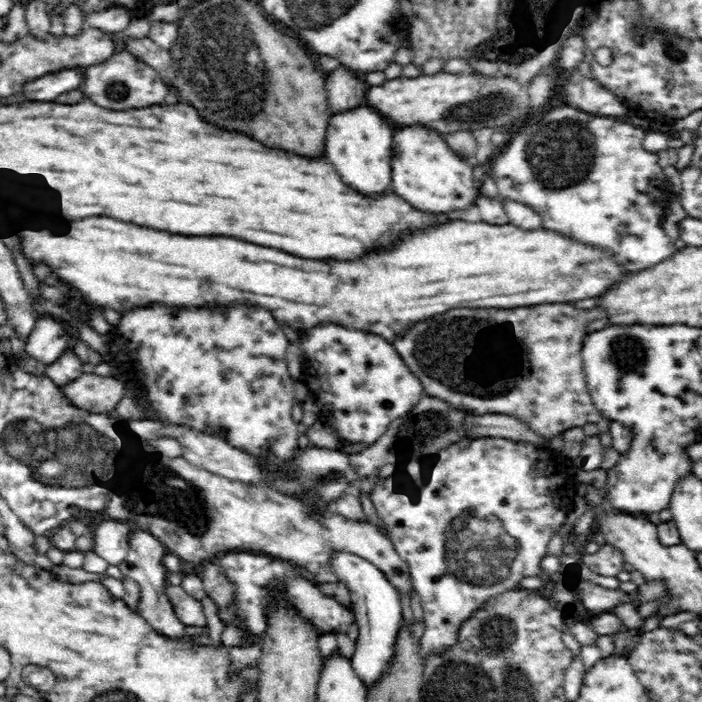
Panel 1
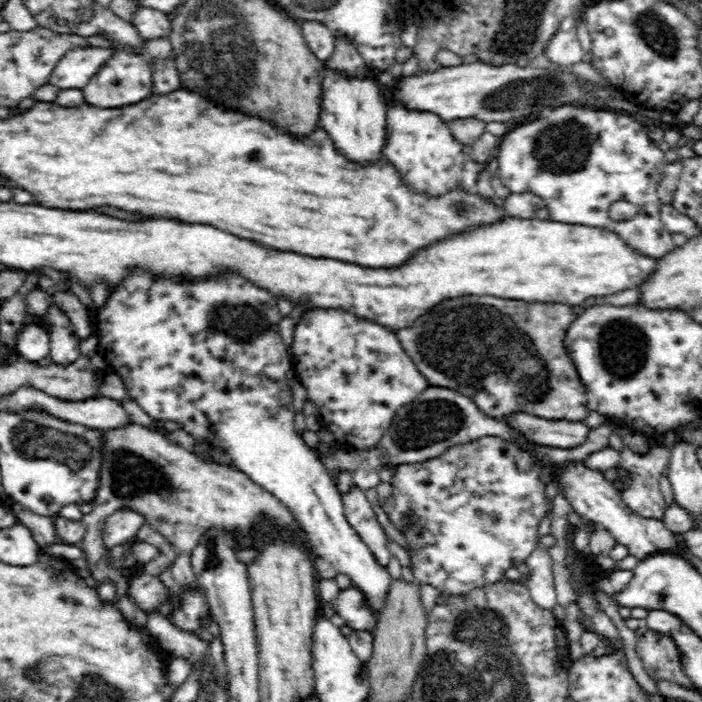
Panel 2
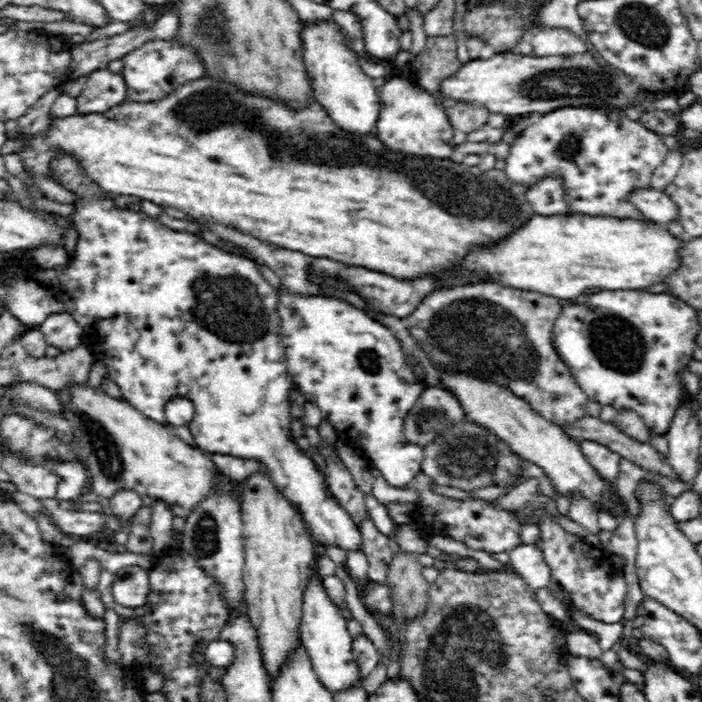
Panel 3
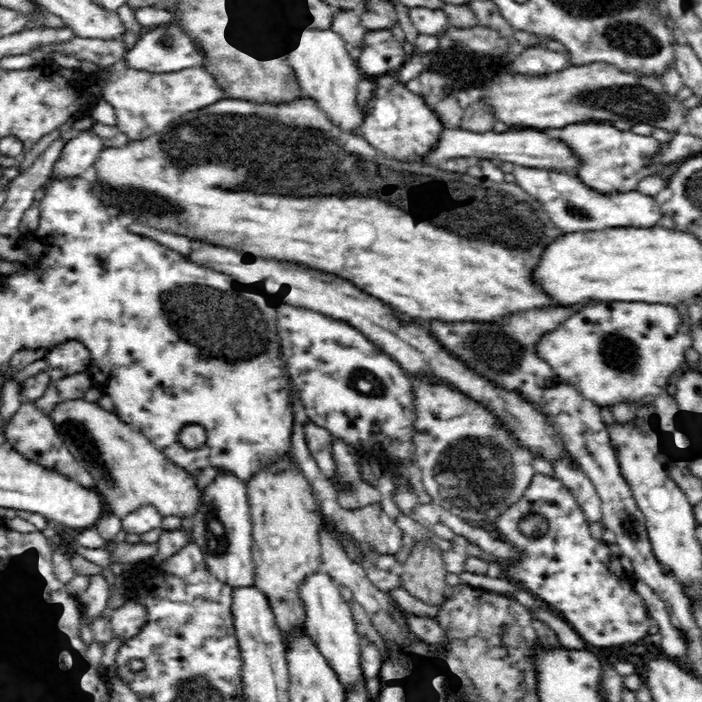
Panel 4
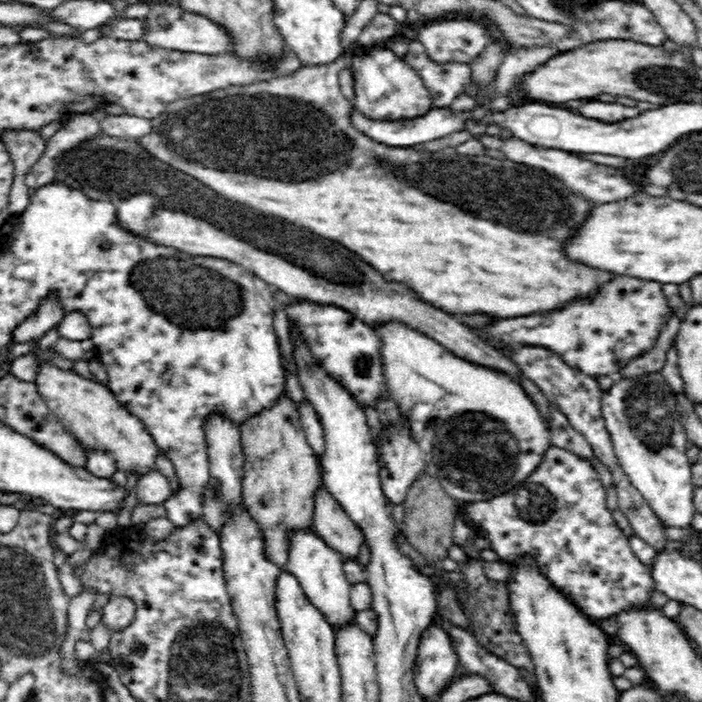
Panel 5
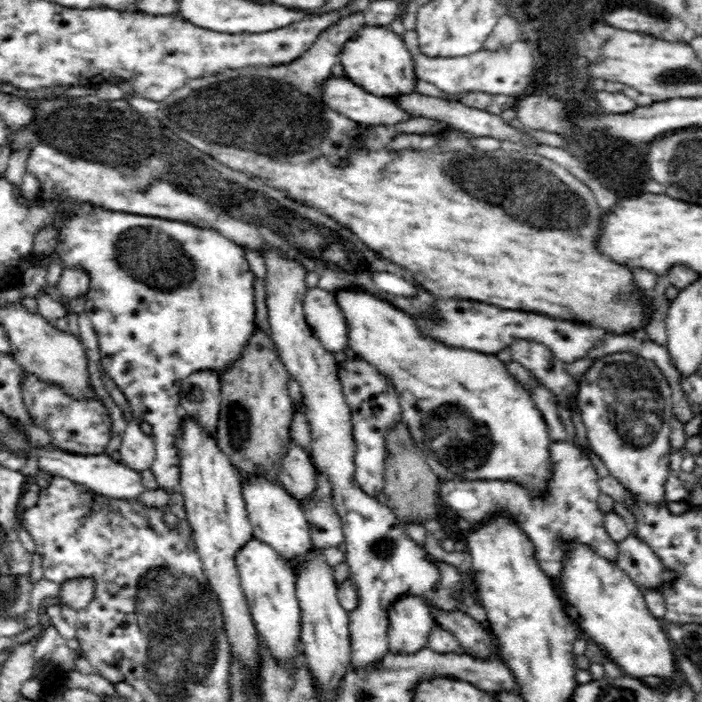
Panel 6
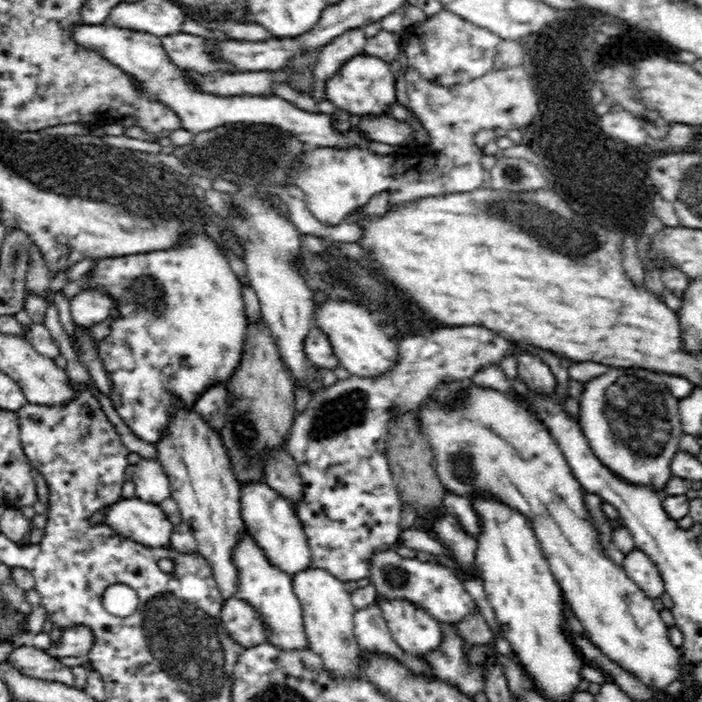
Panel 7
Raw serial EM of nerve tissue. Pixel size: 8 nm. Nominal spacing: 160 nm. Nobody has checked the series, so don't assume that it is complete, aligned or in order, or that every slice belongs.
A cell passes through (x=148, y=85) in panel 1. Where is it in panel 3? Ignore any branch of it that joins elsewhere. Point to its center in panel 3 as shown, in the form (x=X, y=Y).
(x=103, y=90)

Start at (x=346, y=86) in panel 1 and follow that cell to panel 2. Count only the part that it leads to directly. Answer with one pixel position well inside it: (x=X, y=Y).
(x=346, y=60)

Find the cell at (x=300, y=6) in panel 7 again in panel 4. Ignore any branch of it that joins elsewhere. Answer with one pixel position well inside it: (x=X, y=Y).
(x=327, y=73)

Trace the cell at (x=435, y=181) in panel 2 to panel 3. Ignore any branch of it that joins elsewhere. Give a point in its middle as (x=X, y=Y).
(x=411, y=122)

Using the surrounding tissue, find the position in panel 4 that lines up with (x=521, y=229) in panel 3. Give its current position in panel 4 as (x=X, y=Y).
(x=527, y=251)

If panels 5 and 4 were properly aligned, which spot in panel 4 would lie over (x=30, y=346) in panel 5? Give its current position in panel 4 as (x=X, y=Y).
(x=28, y=357)

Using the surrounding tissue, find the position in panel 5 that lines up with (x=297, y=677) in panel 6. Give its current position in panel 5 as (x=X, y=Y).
(x=324, y=692)

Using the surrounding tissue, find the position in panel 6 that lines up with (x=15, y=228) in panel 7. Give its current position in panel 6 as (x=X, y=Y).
(x=12, y=178)

